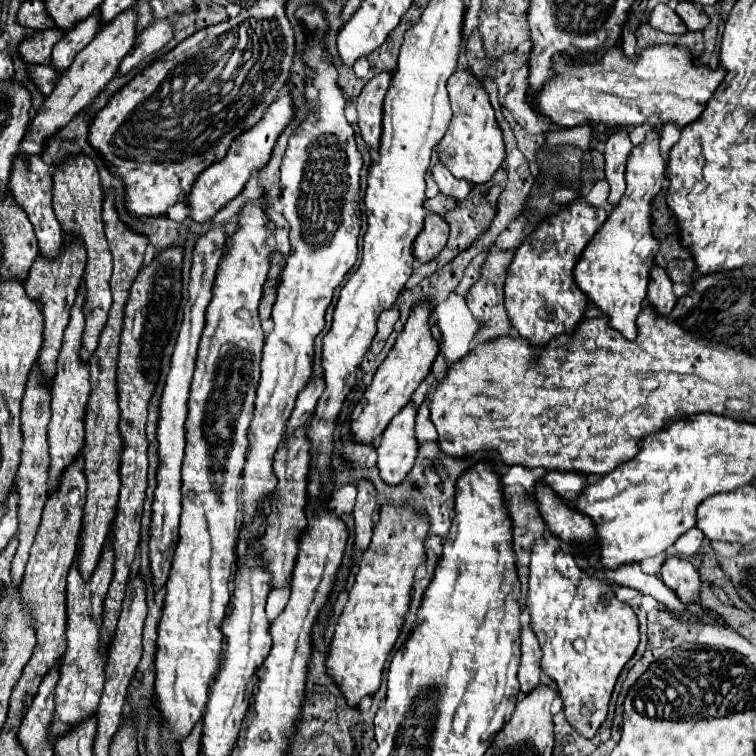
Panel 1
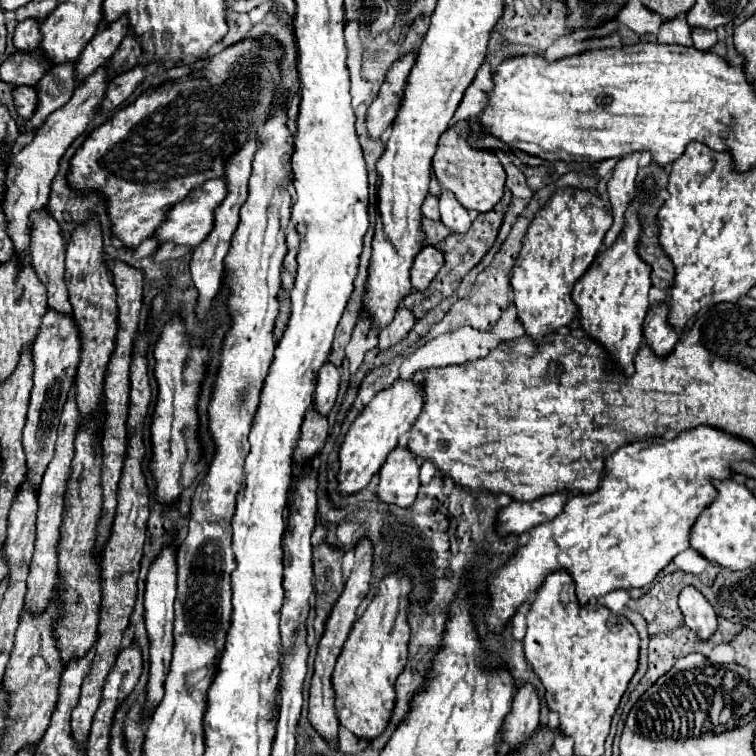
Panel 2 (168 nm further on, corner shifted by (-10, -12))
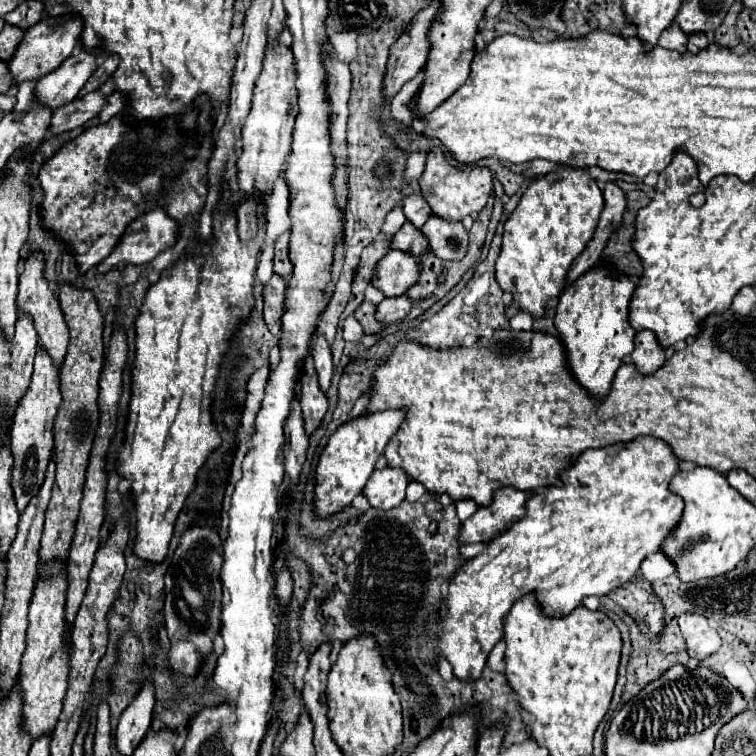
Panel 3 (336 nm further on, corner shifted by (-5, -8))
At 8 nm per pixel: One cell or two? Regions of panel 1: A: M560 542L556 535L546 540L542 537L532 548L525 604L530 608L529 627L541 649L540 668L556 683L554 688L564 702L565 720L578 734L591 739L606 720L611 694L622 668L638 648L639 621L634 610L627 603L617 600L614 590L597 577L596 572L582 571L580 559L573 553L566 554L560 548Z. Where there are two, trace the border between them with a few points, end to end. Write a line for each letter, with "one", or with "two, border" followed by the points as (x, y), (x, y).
A: one

